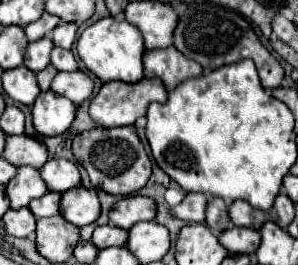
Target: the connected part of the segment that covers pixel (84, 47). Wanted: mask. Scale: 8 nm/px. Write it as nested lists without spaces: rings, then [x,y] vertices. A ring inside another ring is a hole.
[[[106,17],[106,19],[92,23],[90,27],[82,31],[76,43],[76,49],[86,69],[92,71],[102,83],[108,83],[108,81],[136,83],[144,77],[142,75],[142,53],[144,53],[142,35],[138,35],[138,29],[134,29],[124,19]]]

